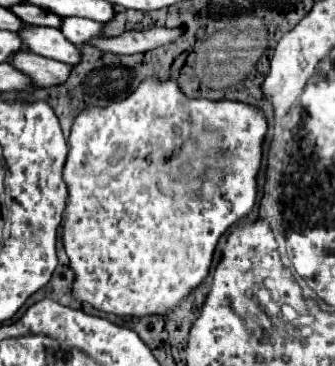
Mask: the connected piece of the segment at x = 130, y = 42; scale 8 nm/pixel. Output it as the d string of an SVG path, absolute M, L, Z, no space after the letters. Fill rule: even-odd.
M155 27L147 31L127 31L121 37L103 37L91 41L93 47L101 51L113 51L121 55L133 55L141 51L149 51L153 47L161 47L171 43L181 35L181 29L165 29L165 27Z

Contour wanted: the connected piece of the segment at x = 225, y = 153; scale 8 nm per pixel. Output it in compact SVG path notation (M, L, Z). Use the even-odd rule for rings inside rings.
M147 79L145 83L141 83L137 87L137 91L131 97L127 97L119 103L113 103L105 109L97 107L93 113L83 113L83 117L79 115L71 127L71 137L67 139L69 152L63 168L63 179L69 187L69 201L67 201L65 219L61 225L63 245L65 245L67 257L71 261L71 269L75 271L73 297L83 303L89 303L95 309L101 309L105 313L133 315L133 317L143 317L143 315L151 315L151 313L165 315L167 309L173 309L179 301L183 301L183 297L187 297L207 277L219 237L235 221L245 217L255 204L256 177L259 165L261 165L261 139L265 137L265 133L267 133L267 121L259 109L239 103L239 101L211 103L205 99L185 99L185 95L179 91L175 81L157 83L157 79Z

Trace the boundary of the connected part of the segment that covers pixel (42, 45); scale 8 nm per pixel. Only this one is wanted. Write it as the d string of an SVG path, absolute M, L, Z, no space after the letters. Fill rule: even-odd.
M25 25L25 31L21 31L19 35L29 45L29 49L37 55L63 61L67 65L77 65L83 57L79 47L73 45L59 29Z

